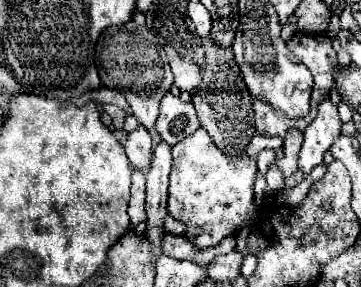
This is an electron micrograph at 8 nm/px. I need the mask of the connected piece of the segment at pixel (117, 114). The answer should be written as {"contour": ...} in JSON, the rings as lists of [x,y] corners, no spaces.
{"contour":[[[102,104],[102,110],[112,118],[112,124],[120,130],[122,128],[122,124],[124,124],[124,110],[122,108],[118,108],[118,106],[112,106],[112,104]]]}

